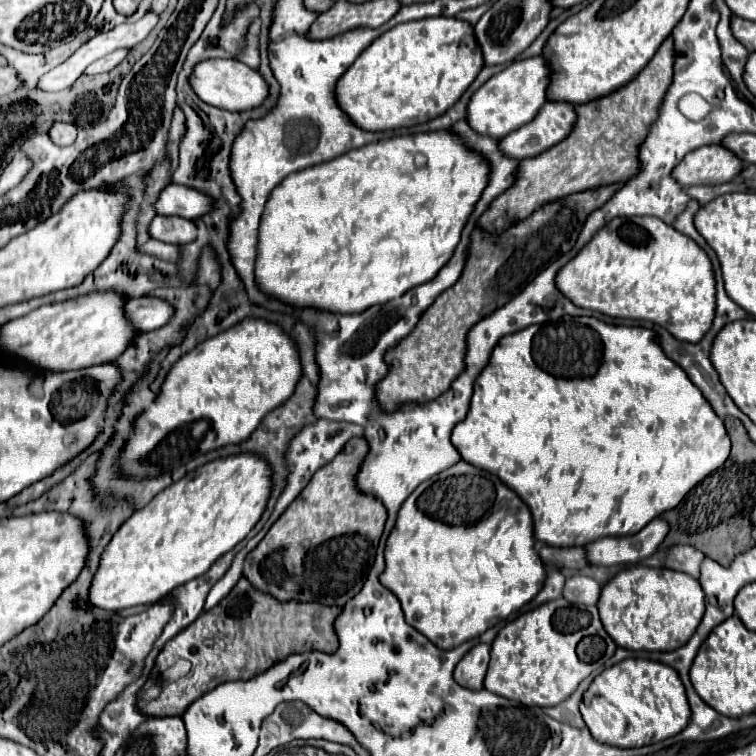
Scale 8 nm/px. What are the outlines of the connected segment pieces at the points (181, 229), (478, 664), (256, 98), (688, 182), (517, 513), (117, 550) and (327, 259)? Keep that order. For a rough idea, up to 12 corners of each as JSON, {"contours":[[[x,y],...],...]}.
{"contours":[[[156,215],[148,227],[152,239],[184,245],[196,239],[188,219]],[[474,645],[454,669],[456,683],[482,689],[490,645]],[[206,59],[188,77],[208,105],[248,111],[268,95],[256,69]],[[722,145],[690,151],[672,177],[684,187],[736,179],[742,161]],[[458,461],[398,511],[380,583],[454,649],[546,573],[532,515]],[[230,455],[102,551],[90,605],[152,605],[250,533],[272,481]],[[450,131],[288,175],[258,289],[362,313],[446,265],[486,159]]]}

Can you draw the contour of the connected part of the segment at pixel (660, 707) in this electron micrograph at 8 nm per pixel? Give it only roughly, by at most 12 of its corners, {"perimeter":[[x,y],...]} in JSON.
{"perimeter":[[624,659],[586,689],[592,737],[642,747],[690,721],[678,673]]}

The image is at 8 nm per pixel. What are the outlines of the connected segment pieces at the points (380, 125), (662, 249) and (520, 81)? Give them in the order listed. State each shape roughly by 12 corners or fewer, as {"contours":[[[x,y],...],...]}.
{"contours":[[[454,17],[400,23],[338,79],[366,131],[446,113],[482,51]],[[658,217],[612,219],[556,275],[574,305],[688,343],[708,255]],[[510,63],[468,103],[468,125],[502,139],[546,103],[548,63]]]}

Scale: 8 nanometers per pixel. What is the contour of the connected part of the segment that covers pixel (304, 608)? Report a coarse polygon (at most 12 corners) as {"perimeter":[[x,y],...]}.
{"perimeter":[[242,577],[164,645],[186,677],[136,701],[182,717],[220,683],[292,653],[334,653],[340,607],[280,603]]}

